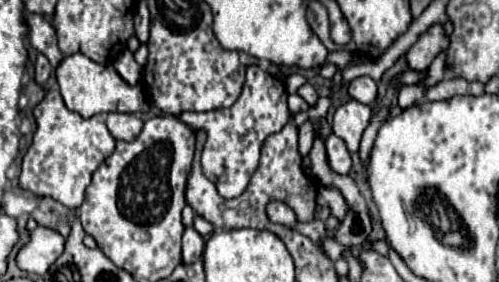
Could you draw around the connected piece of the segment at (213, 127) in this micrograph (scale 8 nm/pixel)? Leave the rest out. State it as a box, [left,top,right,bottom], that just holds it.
[180,65,292,199]

